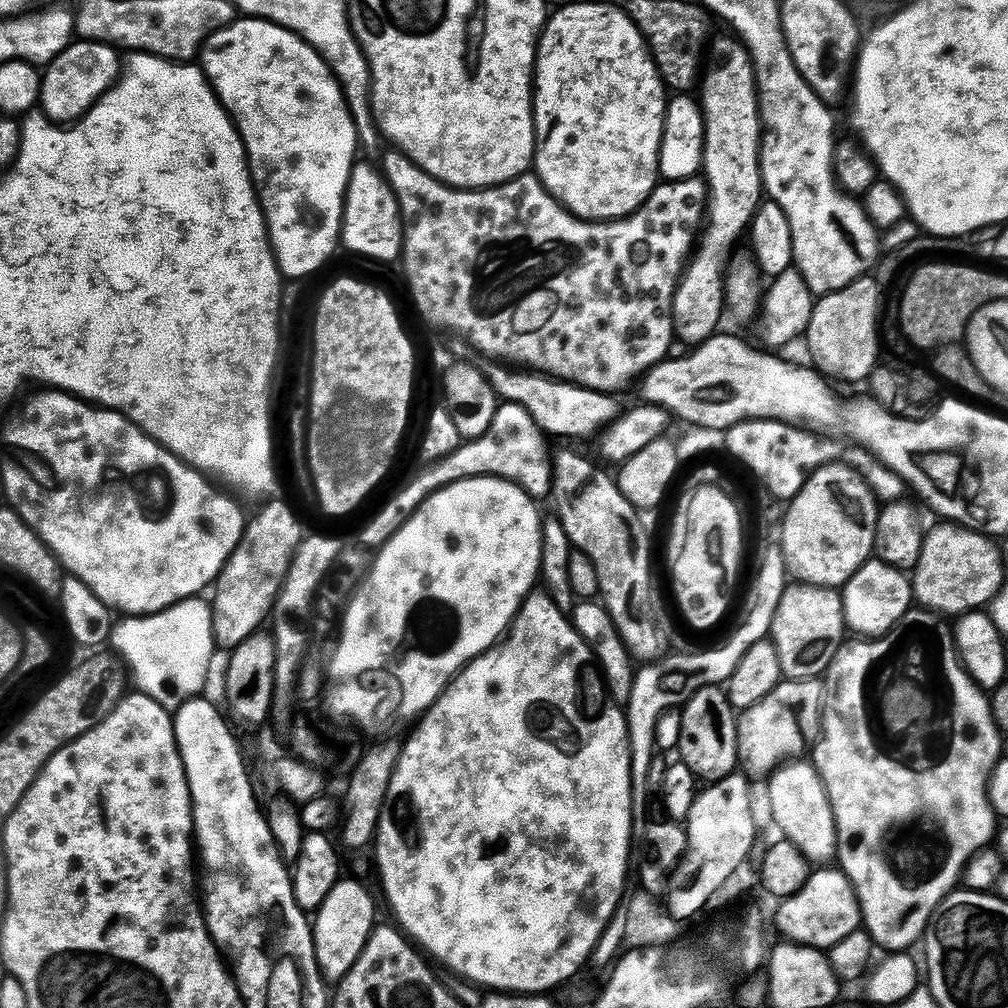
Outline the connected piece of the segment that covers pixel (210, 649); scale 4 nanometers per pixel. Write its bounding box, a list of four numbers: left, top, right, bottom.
[111,598,218,710]

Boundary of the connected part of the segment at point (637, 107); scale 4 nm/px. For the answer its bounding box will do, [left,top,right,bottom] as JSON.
[534,4,669,222]

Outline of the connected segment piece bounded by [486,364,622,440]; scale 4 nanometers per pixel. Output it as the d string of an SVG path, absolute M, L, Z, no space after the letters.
M502 364L492 366L492 370L487 371L489 384L495 390L497 397L506 401L521 405L543 431L552 437L562 436L572 440L584 440L587 436L603 433L605 429L613 425L622 415L622 407L615 395L607 392L595 392L589 388L579 388L577 384L567 384L564 381L557 381L551 377L533 372L519 372L517 369L506 367Z

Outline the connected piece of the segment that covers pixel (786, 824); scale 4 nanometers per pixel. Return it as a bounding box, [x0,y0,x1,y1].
[768,762,837,866]

